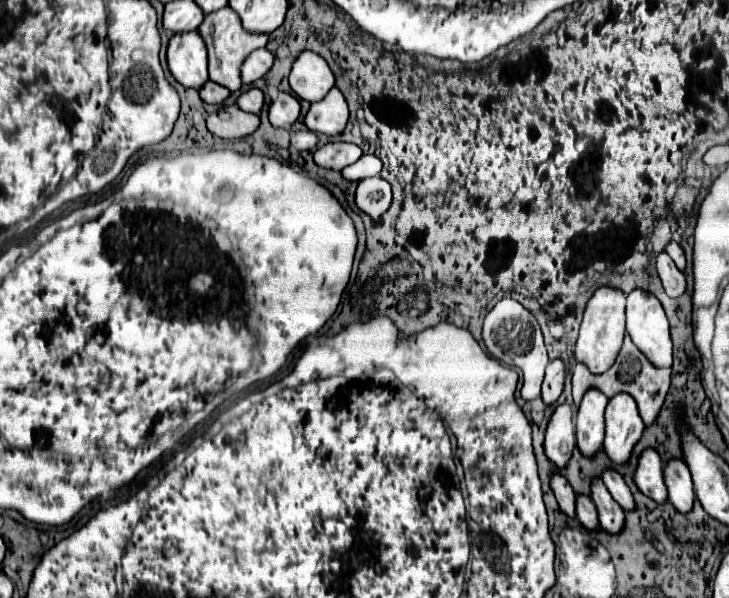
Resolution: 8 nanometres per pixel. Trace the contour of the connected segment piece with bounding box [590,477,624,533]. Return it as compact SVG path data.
M600 477L592 479L590 497L596 505L600 527L604 527L610 533L616 533L616 529L620 529L620 525L624 525L624 509L620 509L620 505L616 505L616 501L612 501L612 495L608 493L608 489L604 487Z

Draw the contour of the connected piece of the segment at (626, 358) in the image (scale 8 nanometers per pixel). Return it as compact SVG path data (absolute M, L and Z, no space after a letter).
M626 335L624 343L622 343L622 349L620 349L620 353L618 353L618 357L614 361L614 365L606 373L594 375L584 363L578 363L574 367L574 371L572 371L572 395L574 395L574 405L576 407L580 403L580 397L584 395L584 389L590 389L590 387L600 389L606 397L614 397L620 391L630 393L636 399L636 403L638 403L638 411L640 411L642 421L646 425L650 425L656 419L656 415L658 415L658 411L660 411L660 407L664 403L664 397L666 397L668 389L670 389L670 369L654 367L648 361L648 357L632 343L630 335Z

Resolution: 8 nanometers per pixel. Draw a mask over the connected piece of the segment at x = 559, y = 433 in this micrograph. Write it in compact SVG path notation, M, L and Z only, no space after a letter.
M562 403L554 409L548 421L544 441L544 451L556 469L562 469L568 463L574 449L574 441L576 437L572 425L572 409L568 403Z

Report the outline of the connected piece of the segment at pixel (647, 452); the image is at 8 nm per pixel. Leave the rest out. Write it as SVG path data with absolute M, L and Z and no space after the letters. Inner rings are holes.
M644 449L638 457L638 465L634 471L636 487L656 503L666 501L664 481L662 481L662 459L654 449Z

